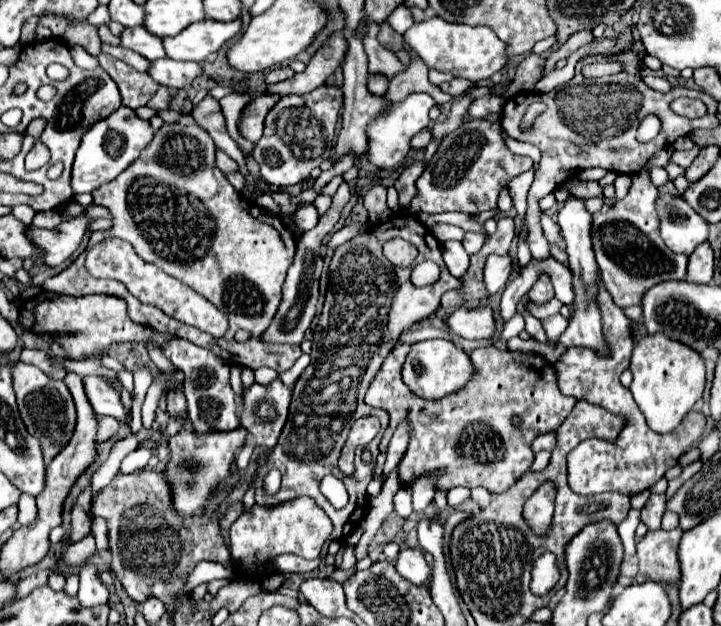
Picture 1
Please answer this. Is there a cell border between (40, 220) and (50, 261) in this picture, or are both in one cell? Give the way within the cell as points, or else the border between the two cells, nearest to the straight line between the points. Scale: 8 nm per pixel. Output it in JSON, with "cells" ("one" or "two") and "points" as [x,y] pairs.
{"cells":"two","points":[[32,227],[36,227],[38,229],[52,230],[59,227],[61,223],[65,223],[72,219]]}

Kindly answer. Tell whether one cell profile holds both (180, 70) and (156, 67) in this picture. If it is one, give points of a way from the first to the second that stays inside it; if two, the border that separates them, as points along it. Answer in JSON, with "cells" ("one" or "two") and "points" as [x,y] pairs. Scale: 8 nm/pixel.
{"cells":"one","points":[[174,69]]}

